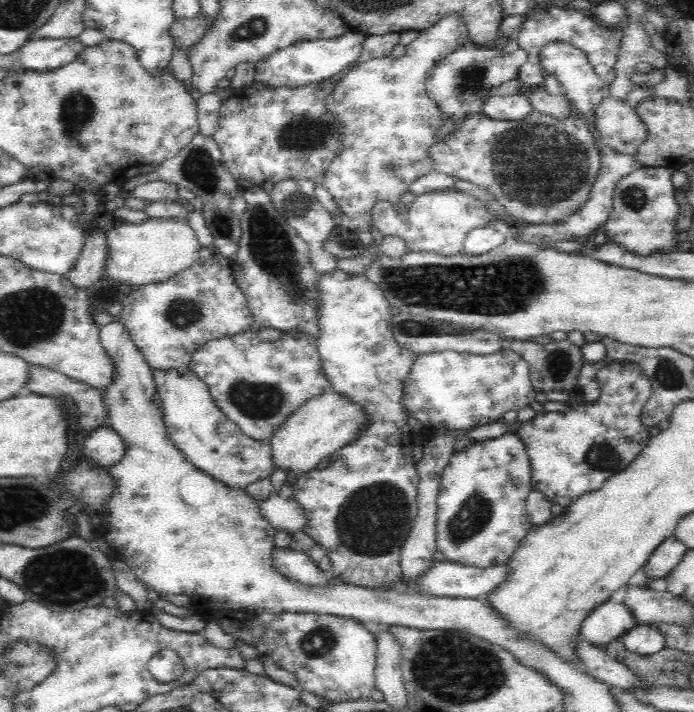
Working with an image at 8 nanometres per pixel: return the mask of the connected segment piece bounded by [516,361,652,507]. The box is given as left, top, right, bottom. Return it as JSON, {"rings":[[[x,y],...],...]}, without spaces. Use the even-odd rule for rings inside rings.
{"rings":[[[626,361],[614,362],[601,368],[596,380],[600,394],[591,403],[582,402],[564,412],[538,413],[534,420],[520,424],[516,430],[530,461],[532,488],[544,493],[552,504],[570,506],[577,498],[598,490],[611,476],[622,472],[640,456],[651,439],[651,427],[642,423],[644,406],[652,394],[652,387],[640,367]]]}

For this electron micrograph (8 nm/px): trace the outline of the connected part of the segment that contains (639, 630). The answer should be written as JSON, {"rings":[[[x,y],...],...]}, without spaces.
{"rings":[[[636,625],[622,638],[627,650],[638,655],[652,655],[665,647],[665,637],[654,626]]]}

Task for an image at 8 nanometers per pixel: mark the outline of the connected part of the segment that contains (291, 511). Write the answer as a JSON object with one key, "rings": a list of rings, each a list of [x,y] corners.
{"rings":[[[273,493],[267,499],[263,501],[257,501],[257,507],[259,515],[268,523],[270,528],[273,528],[275,532],[287,532],[290,535],[304,531],[304,528],[308,526],[308,515],[304,511],[304,507],[292,498],[291,495],[280,495]]]}

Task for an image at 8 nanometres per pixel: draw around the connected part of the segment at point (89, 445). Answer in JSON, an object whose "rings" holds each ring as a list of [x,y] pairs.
{"rings":[[[96,427],[83,440],[83,454],[98,465],[111,467],[124,456],[124,440],[112,427]]]}

